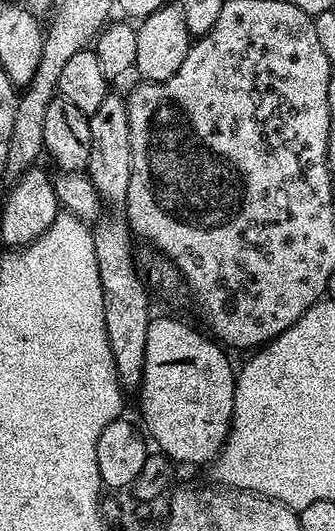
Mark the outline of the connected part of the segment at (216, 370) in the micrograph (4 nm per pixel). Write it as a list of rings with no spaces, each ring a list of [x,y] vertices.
[[[173,316],[150,319],[147,326],[147,354],[143,358],[143,378],[139,389],[141,416],[145,419],[143,428],[148,439],[152,443],[154,440],[161,452],[181,466],[205,464],[208,460],[209,463],[216,461],[221,455],[221,447],[229,437],[229,427],[233,421],[237,385],[235,364],[233,368],[232,362],[225,357],[226,349],[220,343],[214,342],[200,327],[198,328],[192,328]]]

